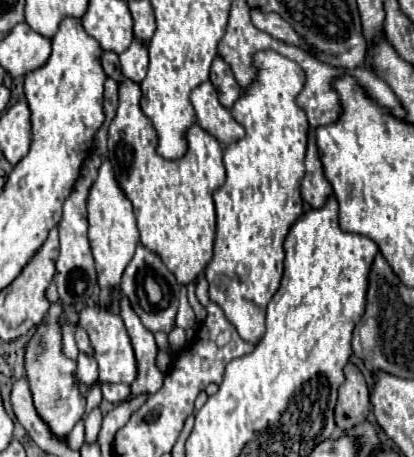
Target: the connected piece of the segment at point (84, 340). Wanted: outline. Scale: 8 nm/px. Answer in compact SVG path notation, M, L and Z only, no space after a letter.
M77 326L77 332L75 332L75 338L77 338L77 346L79 346L79 350L85 350L87 354L91 354L93 356L93 348L91 348L91 342L89 342L89 336L87 336L87 332L81 328L81 326Z

